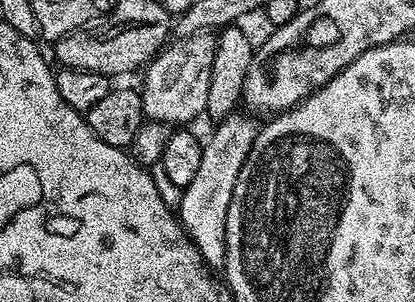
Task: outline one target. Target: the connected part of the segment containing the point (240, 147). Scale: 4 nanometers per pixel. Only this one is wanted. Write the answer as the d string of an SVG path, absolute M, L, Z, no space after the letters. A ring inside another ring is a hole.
M235 113L221 120L218 127L210 136L205 136L200 153L200 166L196 177L187 187L182 188L182 200L178 202L176 214L178 221L186 231L186 235L196 245L196 249L202 255L202 262L211 269L222 269L226 265L226 222L228 221L228 205L232 201L232 193L236 189L236 177L240 177L240 169L252 149L254 139L260 130L259 120L254 120L250 115Z

